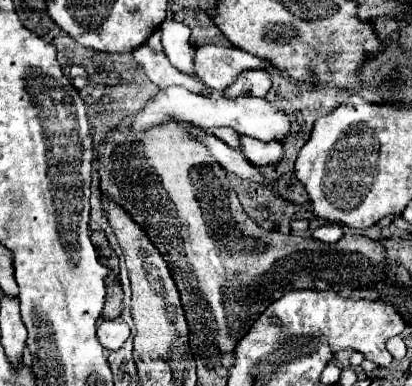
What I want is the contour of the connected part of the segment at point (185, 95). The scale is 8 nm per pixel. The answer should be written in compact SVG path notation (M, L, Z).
M168 87L168 89L160 91L154 99L150 99L146 103L146 107L134 117L132 133L136 135L136 133L148 129L150 125L154 125L156 121L162 121L166 117L174 117L182 125L196 125L200 129L212 129L212 127L222 127L222 125L232 127L240 135L254 137L254 139L260 139L260 141L282 141L284 137L290 135L288 115L282 109L270 105L266 99L256 99L256 97L228 99L228 97L222 97L222 95L202 97L202 95L186 91L184 87Z

